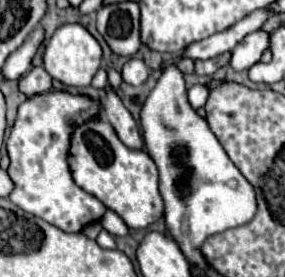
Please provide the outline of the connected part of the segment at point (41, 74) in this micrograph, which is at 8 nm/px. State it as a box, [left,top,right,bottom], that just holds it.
[18,68,52,96]

